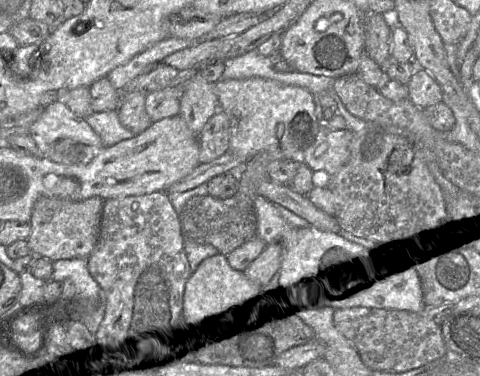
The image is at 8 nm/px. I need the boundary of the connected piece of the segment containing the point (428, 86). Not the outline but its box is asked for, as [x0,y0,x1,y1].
[406,66,443,109]

